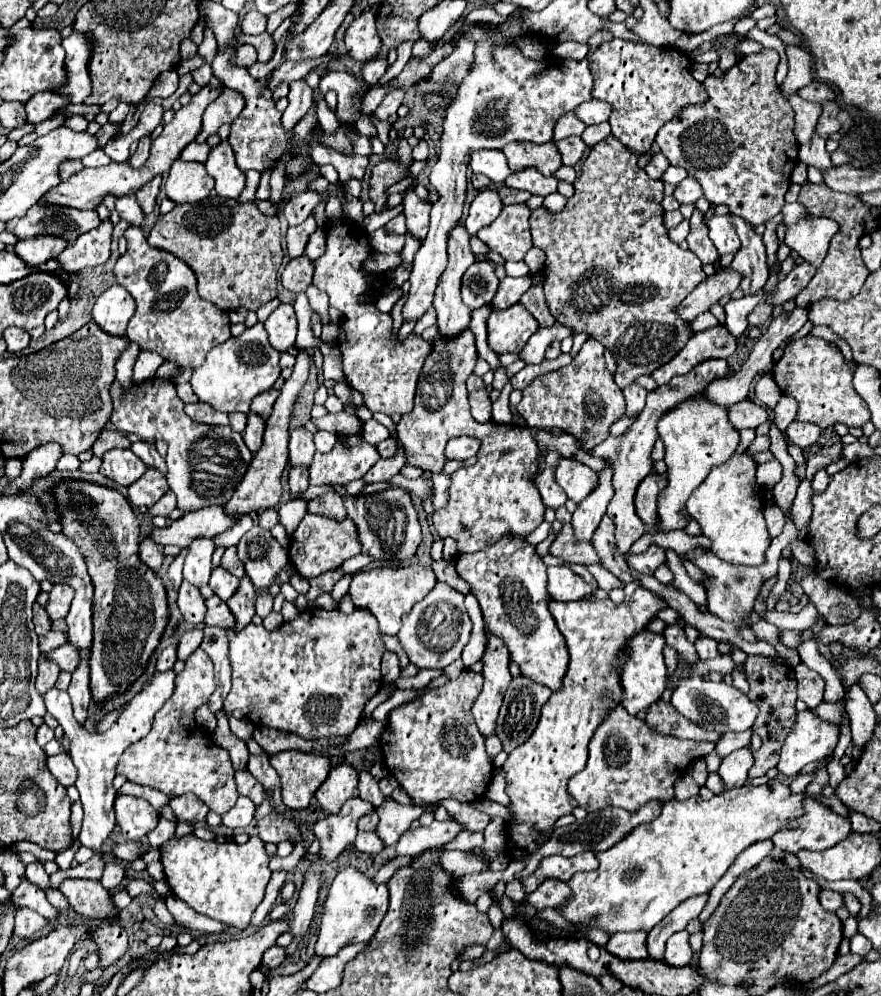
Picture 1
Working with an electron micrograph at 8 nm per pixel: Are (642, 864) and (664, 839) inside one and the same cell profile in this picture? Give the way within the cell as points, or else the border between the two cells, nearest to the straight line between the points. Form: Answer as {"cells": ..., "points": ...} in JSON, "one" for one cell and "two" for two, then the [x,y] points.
{"cells":"one","points":[[640,862]]}

